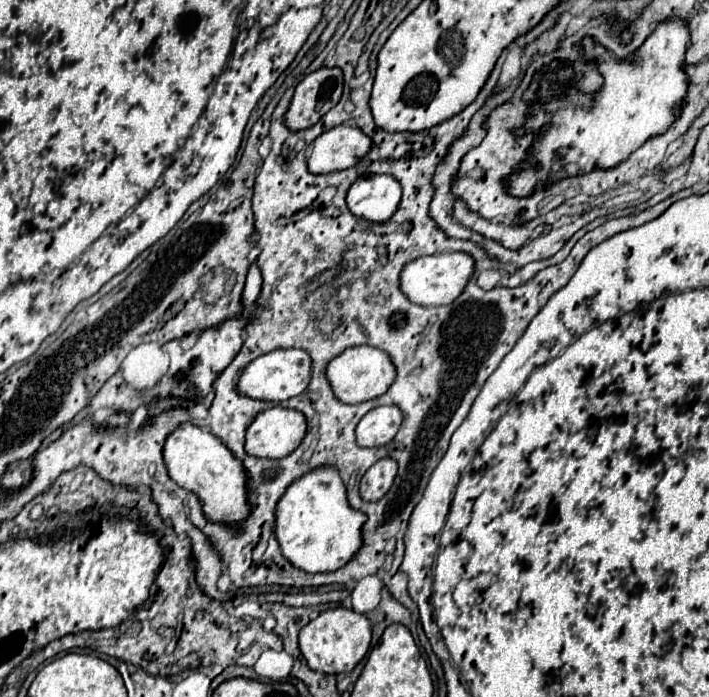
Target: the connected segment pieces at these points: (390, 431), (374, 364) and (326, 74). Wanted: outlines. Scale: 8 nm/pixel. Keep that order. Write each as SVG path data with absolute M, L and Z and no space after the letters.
M395 405L375 407L357 425L357 443L361 447L383 447L395 439L403 423L403 413Z
M367 345L351 347L351 349L345 349L339 357L335 357L327 365L327 379L339 401L363 403L363 401L377 399L391 387L391 383L395 381L395 365L391 363L391 357L381 349L367 347Z
M321 67L297 85L291 107L285 115L289 129L299 131L315 125L341 99L343 71L339 67Z

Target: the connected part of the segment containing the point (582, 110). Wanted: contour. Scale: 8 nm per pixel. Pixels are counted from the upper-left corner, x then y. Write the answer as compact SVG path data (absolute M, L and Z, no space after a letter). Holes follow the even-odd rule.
M683 19L657 25L633 55L631 63L617 63L611 53L595 45L591 39L585 39L583 43L585 57L599 61L599 71L605 77L605 83L595 99L569 89L565 99L535 107L525 127L535 131L547 127L547 133L535 141L531 159L511 177L509 191L513 195L531 195L539 181L551 183L555 179L587 173L597 163L603 169L615 167L649 137L663 133L679 113L679 103L687 93L683 55L689 43L689 31ZM555 153L559 155L559 163L555 163ZM537 163L541 169L535 169Z

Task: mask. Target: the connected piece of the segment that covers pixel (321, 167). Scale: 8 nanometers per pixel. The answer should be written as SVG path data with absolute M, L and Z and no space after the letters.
M337 125L315 139L313 153L307 159L309 171L319 175L355 167L367 151L371 151L371 139L359 127Z

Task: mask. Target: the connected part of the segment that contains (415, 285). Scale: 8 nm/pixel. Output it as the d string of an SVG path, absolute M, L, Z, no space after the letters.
M443 253L443 255L429 255L419 257L405 265L401 273L401 291L407 295L409 301L417 305L447 305L453 303L469 283L475 269L475 259L467 253Z

